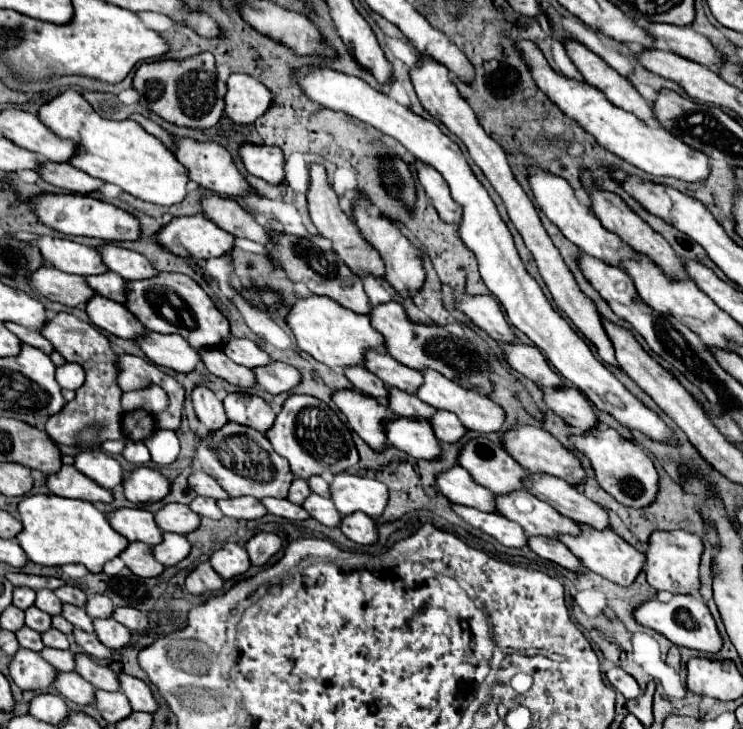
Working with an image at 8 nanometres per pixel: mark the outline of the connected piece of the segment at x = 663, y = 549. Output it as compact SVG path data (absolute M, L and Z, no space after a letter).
M655 531L647 543L645 575L653 589L671 593L695 593L699 589L699 559L703 553L703 541L687 531Z

